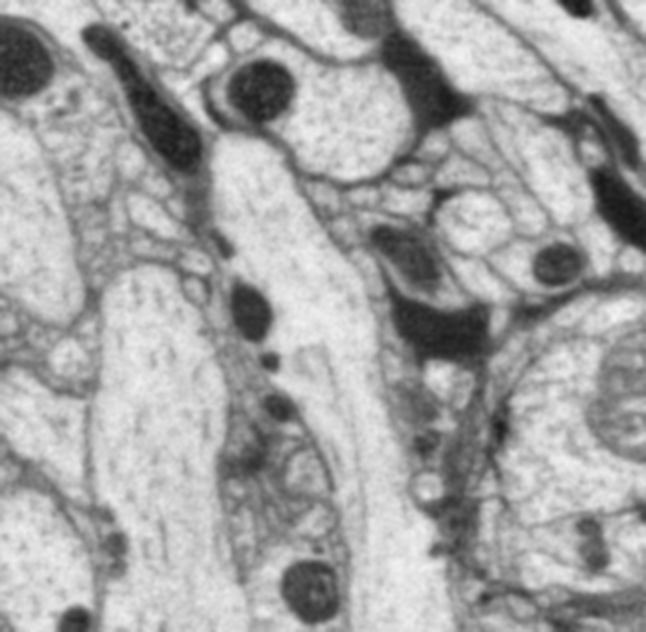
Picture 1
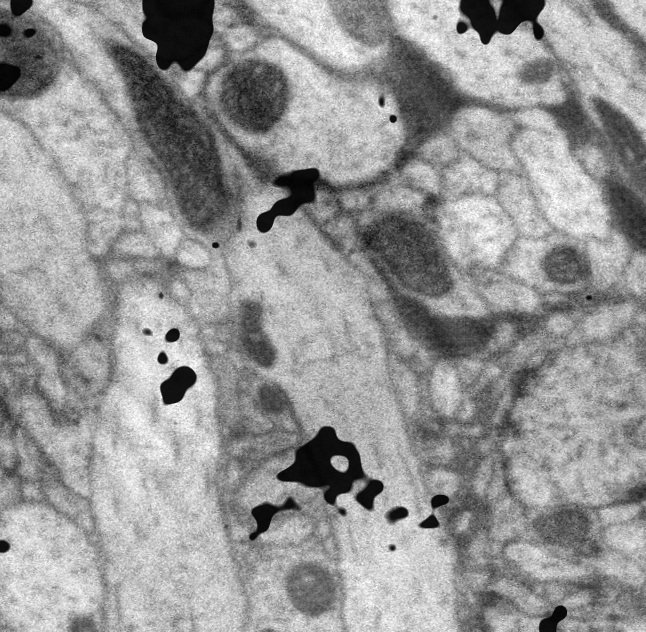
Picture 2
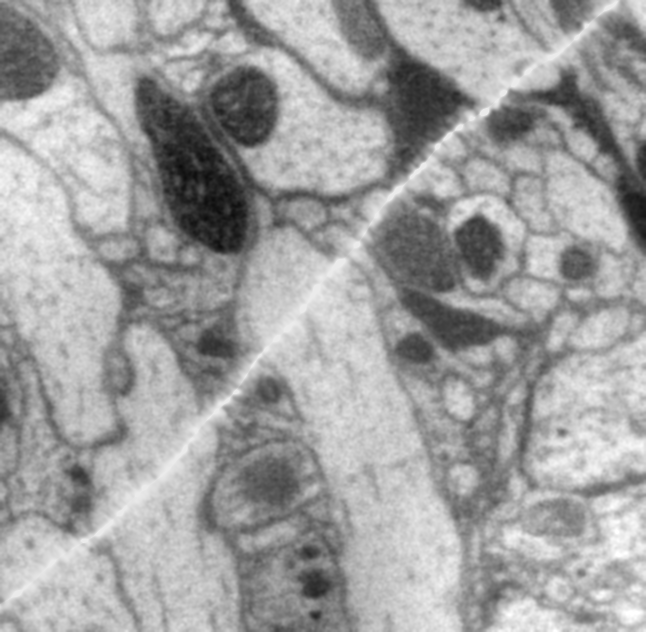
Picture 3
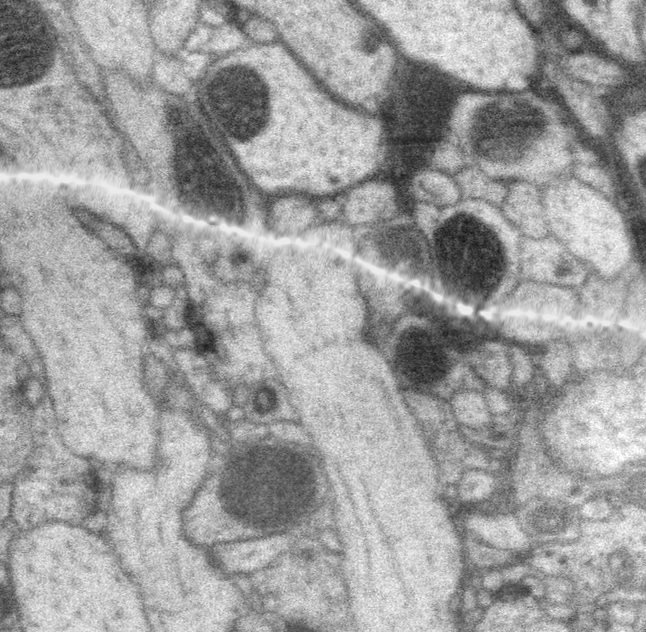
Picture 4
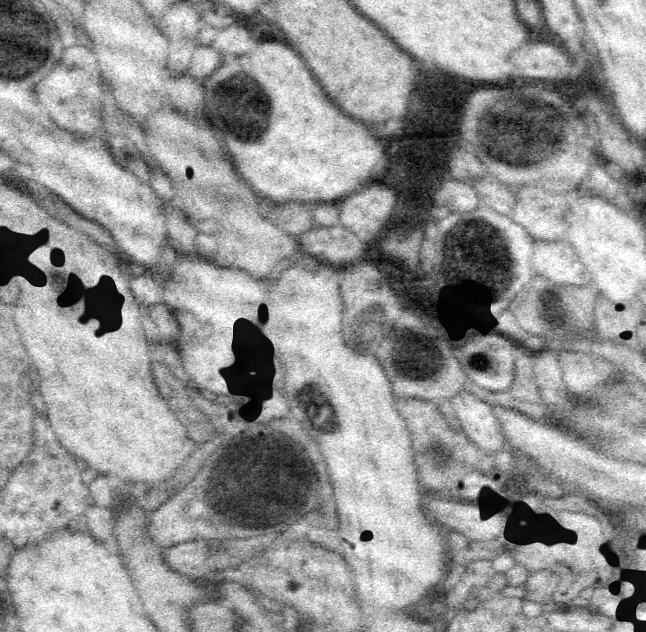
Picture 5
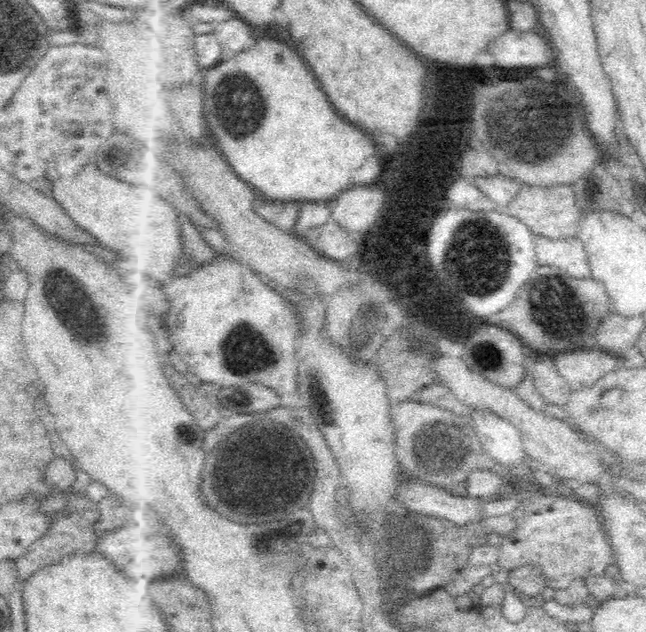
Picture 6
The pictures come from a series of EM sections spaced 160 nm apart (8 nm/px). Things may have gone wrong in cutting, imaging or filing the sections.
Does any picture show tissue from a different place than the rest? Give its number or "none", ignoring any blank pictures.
none

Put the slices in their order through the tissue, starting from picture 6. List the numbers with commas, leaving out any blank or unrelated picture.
6, 5, 4, 3, 2, 1

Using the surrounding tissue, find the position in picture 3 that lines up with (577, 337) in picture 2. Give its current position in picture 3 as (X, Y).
(582, 332)

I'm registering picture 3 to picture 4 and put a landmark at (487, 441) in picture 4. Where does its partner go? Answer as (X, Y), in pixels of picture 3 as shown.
(485, 434)

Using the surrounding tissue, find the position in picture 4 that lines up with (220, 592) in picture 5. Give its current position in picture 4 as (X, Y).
(227, 594)

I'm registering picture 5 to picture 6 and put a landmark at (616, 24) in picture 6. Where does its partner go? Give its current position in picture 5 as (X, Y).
(616, 30)

